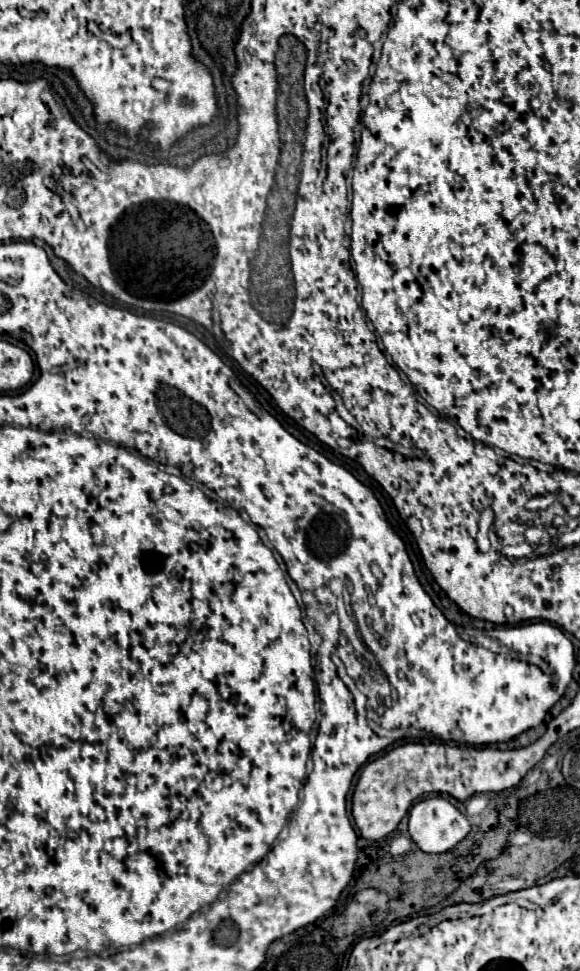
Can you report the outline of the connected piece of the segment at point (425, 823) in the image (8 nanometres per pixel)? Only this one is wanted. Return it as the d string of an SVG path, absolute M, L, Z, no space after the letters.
M442 796L416 802L410 810L408 832L424 852L448 852L470 832L468 818Z

